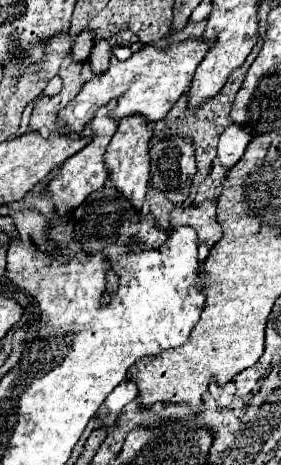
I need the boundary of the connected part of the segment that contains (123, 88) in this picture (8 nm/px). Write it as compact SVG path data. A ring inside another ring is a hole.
M185 40L173 44L169 50L157 50L153 46L143 46L129 60L117 60L111 56L109 68L101 76L93 76L83 84L79 94L57 114L57 124L67 128L67 116L73 116L73 134L81 134L87 122L93 120L95 112L111 100L117 100L117 106L111 110L111 118L119 122L125 116L143 116L147 122L159 122L179 100L179 96L189 88L195 68L205 58L209 44L203 40Z

